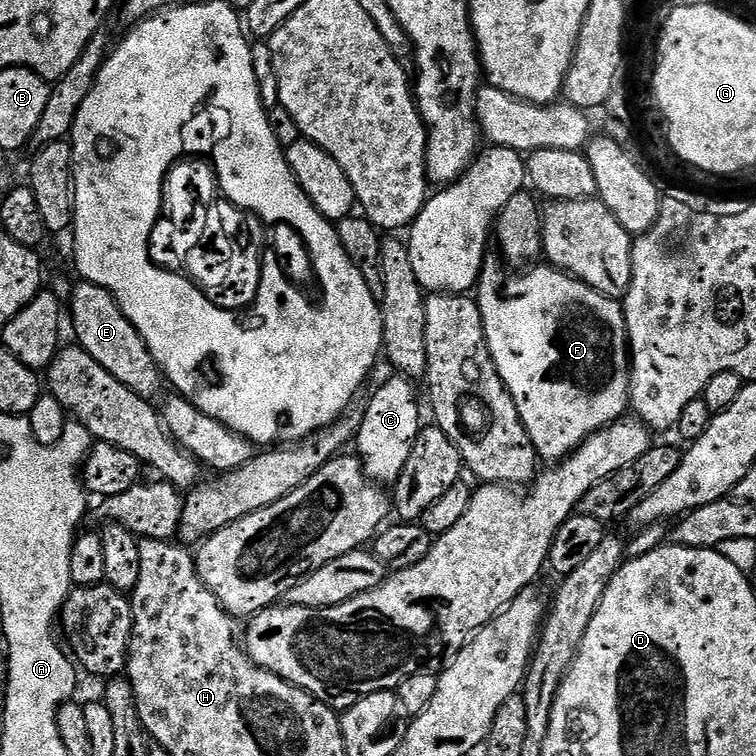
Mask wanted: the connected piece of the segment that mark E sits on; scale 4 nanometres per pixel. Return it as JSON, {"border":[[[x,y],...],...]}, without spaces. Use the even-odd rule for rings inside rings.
{"border":[[[81,279],[72,289],[72,332],[76,335],[75,343],[98,362],[105,370],[110,370],[122,386],[130,386],[134,394],[138,394],[149,402],[155,401],[161,395],[162,373],[154,362],[142,334],[126,318],[126,314],[118,306],[109,288],[98,286],[94,282]]]}

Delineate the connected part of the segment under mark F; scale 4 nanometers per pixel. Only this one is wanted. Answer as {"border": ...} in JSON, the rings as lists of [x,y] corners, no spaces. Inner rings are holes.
{"border":[[[485,259],[480,272],[478,287],[474,292],[474,299],[480,305],[484,333],[490,354],[494,358],[494,366],[510,394],[514,398],[514,406],[518,406],[518,414],[522,426],[526,426],[526,434],[530,434],[530,442],[534,442],[537,457],[544,462],[559,462],[571,455],[580,447],[584,440],[590,438],[596,432],[600,432],[610,424],[614,424],[629,411],[630,401],[628,395],[632,389],[632,361],[630,359],[630,345],[628,342],[628,327],[624,317],[624,305],[619,299],[611,296],[603,296],[598,290],[594,290],[586,282],[582,282],[576,276],[570,276],[551,266],[532,266],[527,269],[525,276],[511,276],[509,265],[503,259]]]}

